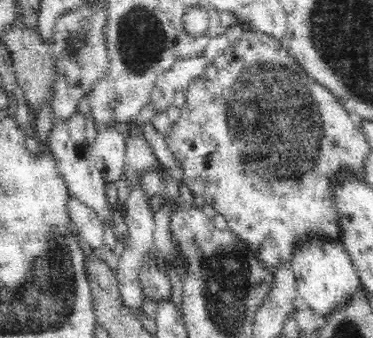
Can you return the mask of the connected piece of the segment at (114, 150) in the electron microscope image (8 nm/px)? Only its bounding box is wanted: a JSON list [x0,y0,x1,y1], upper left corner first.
[90,127,125,182]

